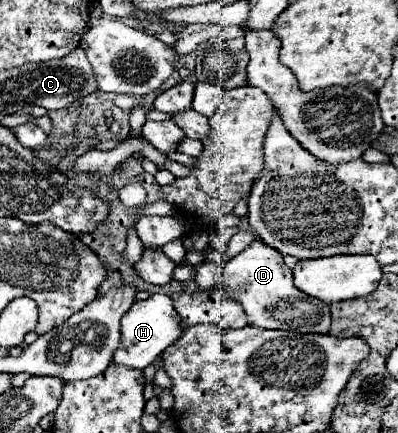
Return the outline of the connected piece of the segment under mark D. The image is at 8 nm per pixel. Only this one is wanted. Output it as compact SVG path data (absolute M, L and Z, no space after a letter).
M253 239L247 249L243 249L223 265L219 283L231 299L243 305L249 325L257 325L263 329L291 329L301 333L329 333L329 305L299 291L293 285L291 269L285 267L279 251L267 247L261 239Z

